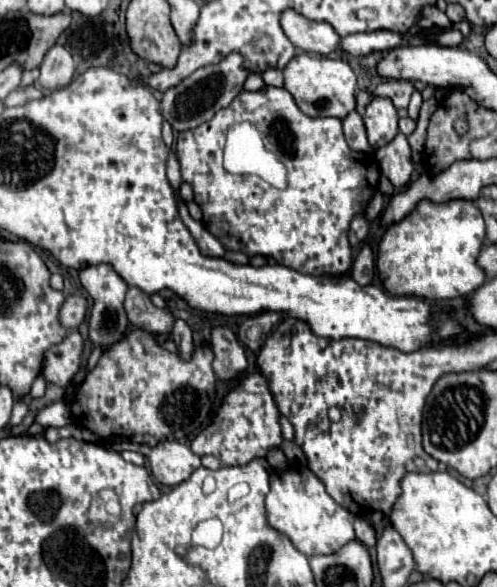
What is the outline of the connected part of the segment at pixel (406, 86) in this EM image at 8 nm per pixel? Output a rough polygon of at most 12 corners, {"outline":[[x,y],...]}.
{"outline":[[385,81],[373,95],[391,99],[397,109],[409,105],[411,81]]}

